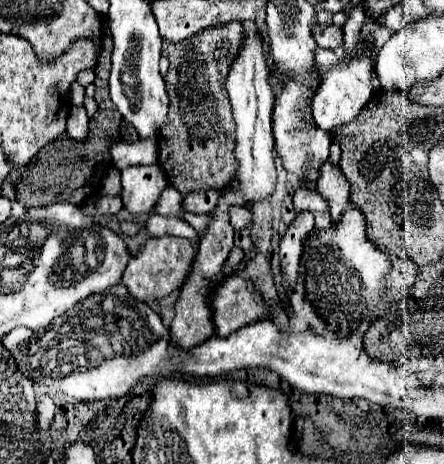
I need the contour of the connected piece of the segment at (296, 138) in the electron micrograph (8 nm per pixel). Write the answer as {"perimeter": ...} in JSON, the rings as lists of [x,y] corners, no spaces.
{"perimeter":[[[289,81],[283,85],[283,89],[275,97],[273,107],[273,137],[275,137],[275,149],[283,157],[283,167],[291,173],[295,173],[301,181],[305,177],[317,179],[319,165],[329,157],[329,145],[331,135],[325,131],[319,131],[311,117],[311,99],[313,93],[309,93],[307,81]]]}

